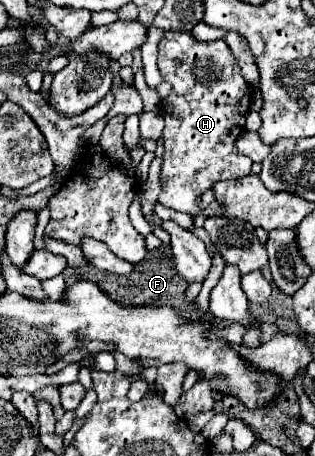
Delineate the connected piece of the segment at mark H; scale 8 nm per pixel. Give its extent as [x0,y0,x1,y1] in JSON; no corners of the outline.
[158,31,252,217]

